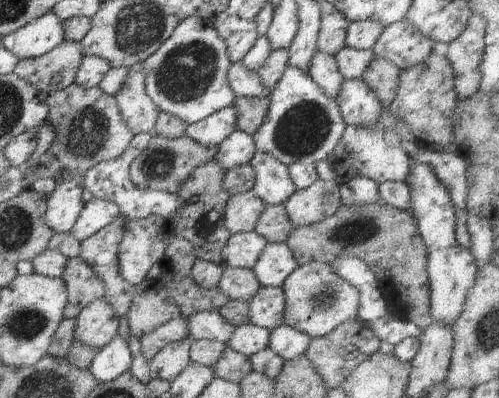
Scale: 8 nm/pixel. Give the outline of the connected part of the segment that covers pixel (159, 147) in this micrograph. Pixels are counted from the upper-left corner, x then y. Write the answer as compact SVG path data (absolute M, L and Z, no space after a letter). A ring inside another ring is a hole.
M153 133L147 147L137 156L129 170L130 180L142 190L162 190L177 194L191 174L202 165L215 160L218 146L204 146L190 137L181 136L178 139L167 139Z

